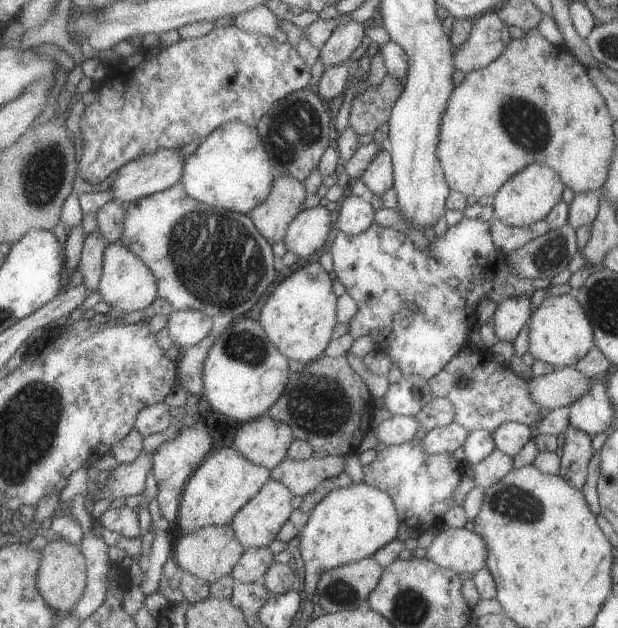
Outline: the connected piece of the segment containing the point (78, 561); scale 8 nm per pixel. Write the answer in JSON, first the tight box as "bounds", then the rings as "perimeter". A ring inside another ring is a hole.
{"bounds":[38,539,89,612],"perimeter":[[[75,539],[51,542],[41,551],[43,564],[38,574],[38,587],[43,598],[56,611],[72,612],[78,602],[84,597],[89,586],[89,567],[82,551],[82,545],[77,545]]]}

